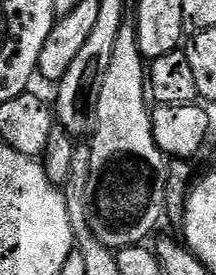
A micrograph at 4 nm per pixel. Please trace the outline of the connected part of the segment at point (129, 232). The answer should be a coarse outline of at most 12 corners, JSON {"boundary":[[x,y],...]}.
{"boundary":[[135,19],[89,139],[91,232],[138,247],[167,210]]}

